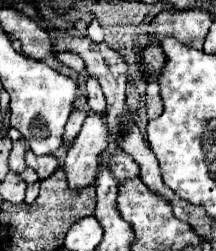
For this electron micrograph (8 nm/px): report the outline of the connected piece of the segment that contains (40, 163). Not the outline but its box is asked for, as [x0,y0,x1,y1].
[26,150,58,180]

